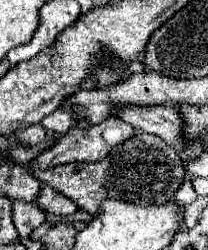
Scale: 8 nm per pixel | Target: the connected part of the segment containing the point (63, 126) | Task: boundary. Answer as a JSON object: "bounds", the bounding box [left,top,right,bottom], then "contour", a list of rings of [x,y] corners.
{"bounds":[42,108,74,134],"contour":[[[58,108],[56,112],[52,112],[50,116],[46,116],[42,120],[42,126],[50,128],[50,130],[54,130],[58,134],[64,134],[64,132],[68,132],[74,126],[74,114],[68,108],[64,108],[64,110]]]}

